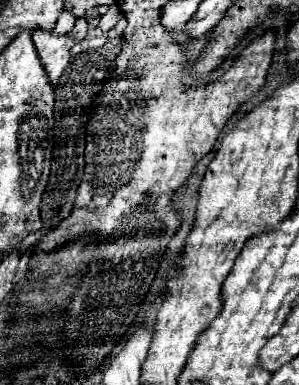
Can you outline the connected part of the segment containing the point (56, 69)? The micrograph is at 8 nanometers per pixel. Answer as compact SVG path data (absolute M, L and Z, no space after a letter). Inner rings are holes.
M40 29L32 33L32 39L52 85L56 85L58 77L62 75L62 71L70 61L70 47L76 43L76 39L70 33L56 35L54 31L40 31Z

